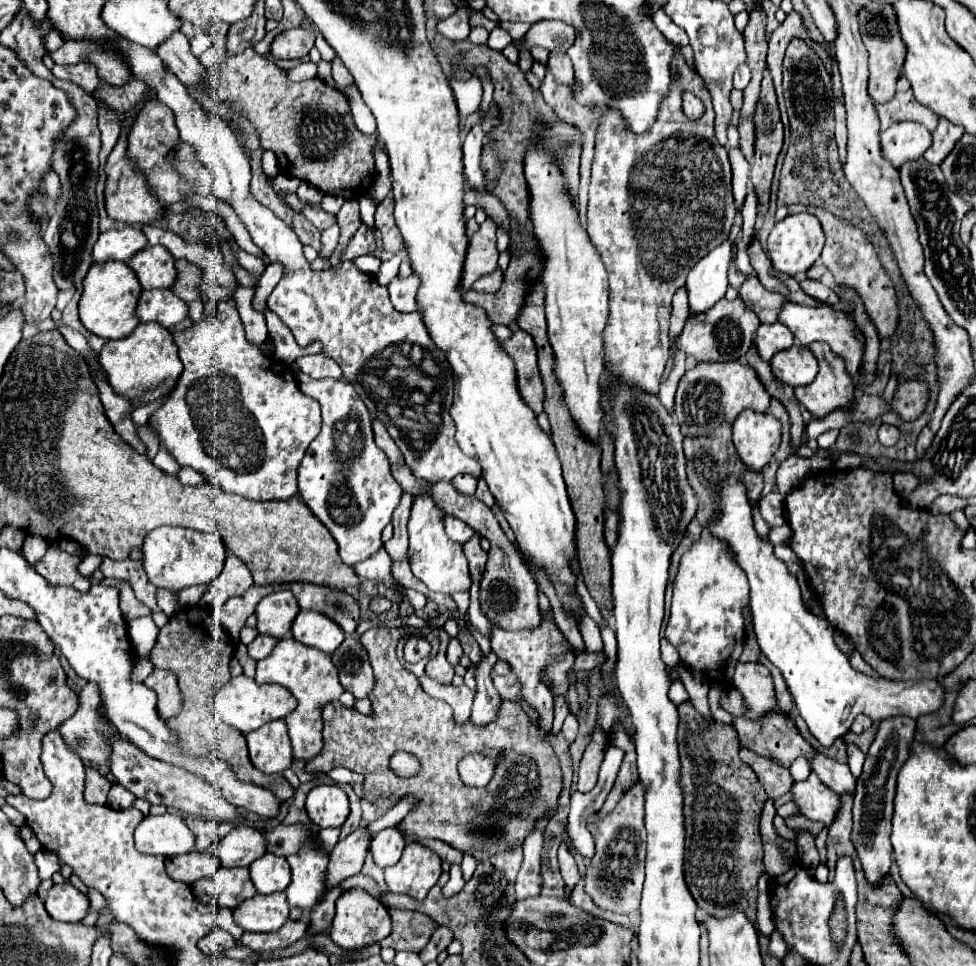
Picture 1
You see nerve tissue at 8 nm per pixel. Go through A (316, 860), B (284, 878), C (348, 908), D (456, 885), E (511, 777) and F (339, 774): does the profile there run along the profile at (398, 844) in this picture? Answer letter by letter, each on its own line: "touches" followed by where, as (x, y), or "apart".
A: apart
B: apart
C: apart
D: apart
E: touches (401, 834)
F: apart

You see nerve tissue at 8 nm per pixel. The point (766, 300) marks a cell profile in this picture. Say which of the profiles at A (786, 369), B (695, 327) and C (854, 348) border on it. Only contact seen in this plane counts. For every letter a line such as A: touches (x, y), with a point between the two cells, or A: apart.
A: apart
B: touches (750, 308)
C: touches (780, 310)

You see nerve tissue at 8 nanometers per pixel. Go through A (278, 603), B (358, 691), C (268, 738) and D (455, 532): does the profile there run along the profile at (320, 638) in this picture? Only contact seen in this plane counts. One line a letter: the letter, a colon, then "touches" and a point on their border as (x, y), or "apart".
A: touches (292, 623)
B: touches (339, 645)
C: apart
D: apart

